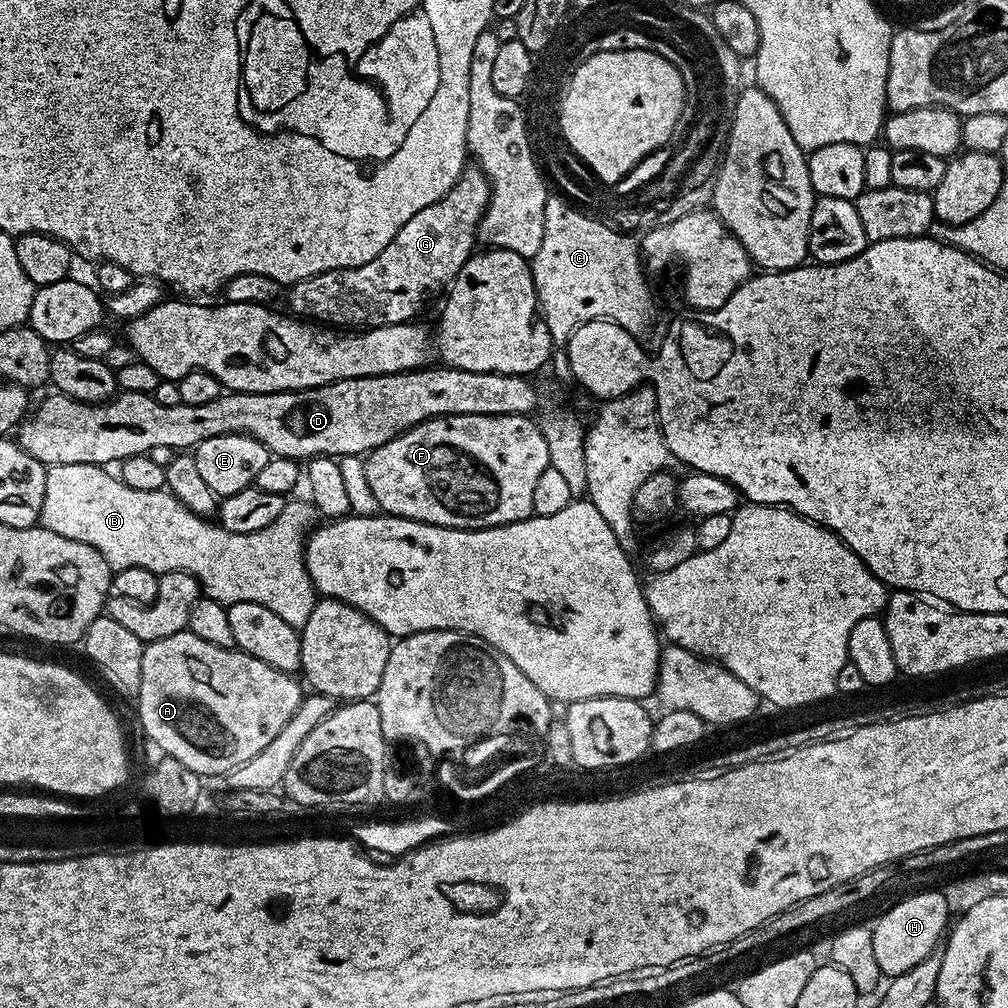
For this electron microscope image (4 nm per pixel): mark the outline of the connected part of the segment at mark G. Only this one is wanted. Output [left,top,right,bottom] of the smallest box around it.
[286,166,491,330]

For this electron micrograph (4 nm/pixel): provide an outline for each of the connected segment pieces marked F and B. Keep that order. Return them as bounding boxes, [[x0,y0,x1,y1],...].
[[364,414,550,528],[39,464,318,630]]

